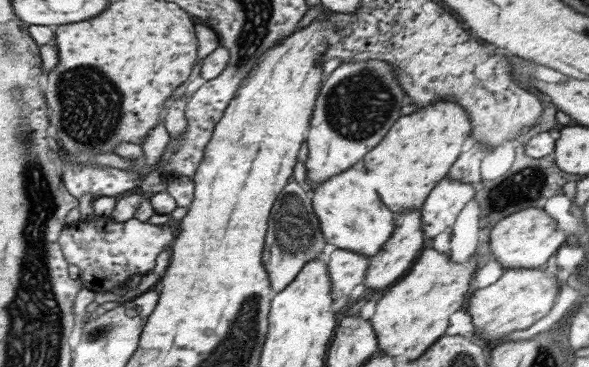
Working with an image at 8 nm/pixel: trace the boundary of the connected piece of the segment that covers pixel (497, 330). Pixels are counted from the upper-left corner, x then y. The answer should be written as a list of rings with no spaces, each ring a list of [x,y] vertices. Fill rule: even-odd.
[[[506,269],[492,284],[476,289],[468,301],[466,313],[471,316],[474,334],[484,340],[504,340],[513,330],[522,330],[548,314],[561,282],[538,269]]]

